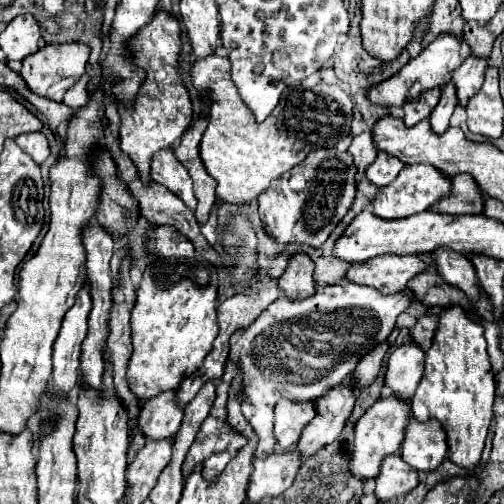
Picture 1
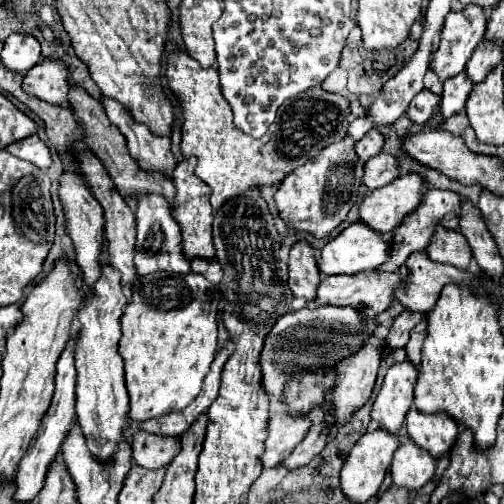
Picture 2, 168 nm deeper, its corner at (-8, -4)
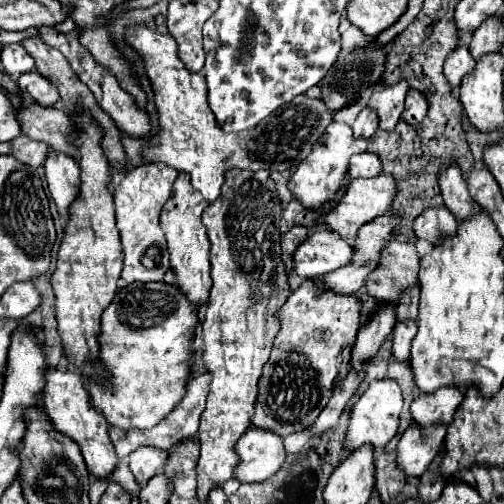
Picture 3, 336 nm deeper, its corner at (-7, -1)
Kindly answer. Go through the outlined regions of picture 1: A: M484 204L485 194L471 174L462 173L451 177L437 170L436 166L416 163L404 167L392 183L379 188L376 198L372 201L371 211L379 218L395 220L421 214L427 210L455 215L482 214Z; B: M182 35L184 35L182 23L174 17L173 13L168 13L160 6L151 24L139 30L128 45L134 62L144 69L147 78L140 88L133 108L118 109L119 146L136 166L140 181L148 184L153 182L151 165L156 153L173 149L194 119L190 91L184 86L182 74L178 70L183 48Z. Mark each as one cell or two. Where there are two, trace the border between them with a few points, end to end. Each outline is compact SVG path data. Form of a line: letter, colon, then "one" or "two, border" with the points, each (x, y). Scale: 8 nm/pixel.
A: two, border (452, 177), (448, 196), (440, 199), (431, 209)
B: one

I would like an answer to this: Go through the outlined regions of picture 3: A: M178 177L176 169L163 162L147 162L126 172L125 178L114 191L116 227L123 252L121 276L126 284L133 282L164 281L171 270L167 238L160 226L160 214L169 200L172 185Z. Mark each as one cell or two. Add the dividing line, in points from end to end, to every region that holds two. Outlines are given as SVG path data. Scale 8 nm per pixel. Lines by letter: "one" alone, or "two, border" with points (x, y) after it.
A: one

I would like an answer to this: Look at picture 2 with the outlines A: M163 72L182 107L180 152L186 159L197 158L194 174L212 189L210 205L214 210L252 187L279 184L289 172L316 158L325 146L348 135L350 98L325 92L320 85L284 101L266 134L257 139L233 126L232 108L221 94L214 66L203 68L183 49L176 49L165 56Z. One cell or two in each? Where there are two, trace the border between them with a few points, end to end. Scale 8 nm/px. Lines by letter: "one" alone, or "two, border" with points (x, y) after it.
A: one

